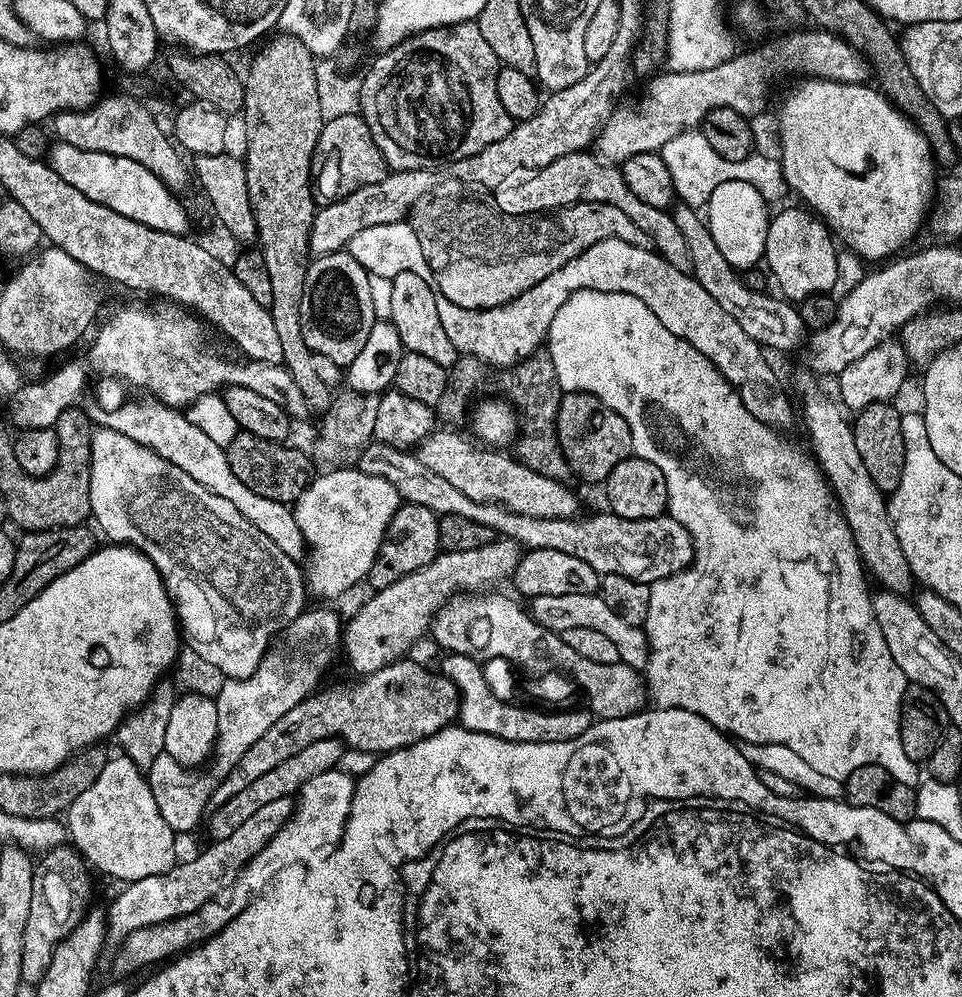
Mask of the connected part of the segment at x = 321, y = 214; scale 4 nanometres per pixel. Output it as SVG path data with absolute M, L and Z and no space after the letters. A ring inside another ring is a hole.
M431 168L409 172L392 170L386 178L382 178L382 182L362 186L346 198L325 203L317 211L314 226L310 230L311 255L318 257L345 251L354 234L362 234L362 230L370 230L370 226L401 223L417 205L427 201L424 199L439 186L440 174Z

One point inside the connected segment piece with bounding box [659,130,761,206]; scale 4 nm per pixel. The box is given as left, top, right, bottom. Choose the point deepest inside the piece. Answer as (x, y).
(697, 169)

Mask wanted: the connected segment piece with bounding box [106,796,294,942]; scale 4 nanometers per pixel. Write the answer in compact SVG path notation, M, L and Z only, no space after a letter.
M283 796L278 802L262 806L255 814L250 814L230 838L209 843L209 848L193 860L177 862L169 872L154 874L150 878L138 878L125 883L116 896L112 909L107 909L108 935L113 941L123 942L133 931L148 928L151 924L164 924L167 920L177 920L180 916L199 913L203 904L208 904L219 892L224 892L240 876L240 871L275 838L292 818L293 797Z

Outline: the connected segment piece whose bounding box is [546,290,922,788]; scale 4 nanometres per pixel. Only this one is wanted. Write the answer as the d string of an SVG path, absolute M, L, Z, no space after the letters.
M582 290L574 294L564 303L562 310L554 314L554 322L550 322L546 352L552 357L556 380L564 392L588 392L610 410L619 412L620 417L628 423L633 453L646 462L654 462L654 466L662 470L668 491L667 511L675 520L682 522L682 526L686 526L692 536L692 563L678 574L650 585L650 610L642 627L648 635L646 683L651 703L657 708L690 710L737 741L777 744L780 748L789 748L806 767L813 768L818 775L825 776L828 780L844 782L850 774L854 774L854 770L858 770L858 766L877 764L890 770L898 782L906 782L906 786L916 788L922 779L922 772L916 769L919 768L917 761L906 758L900 737L900 707L910 682L902 670L898 670L898 662L890 658L886 638L882 638L882 630L872 609L873 593L868 592L869 581L866 579L866 568L860 559L860 551L856 548L844 513L836 503L836 495L815 459L807 451L799 452L794 445L779 440L776 437L779 435L773 429L758 422L758 418L754 418L754 414L750 414L740 401L739 391L729 384L709 358L682 338L670 334L658 322L658 318L654 318L646 302L625 292Z

